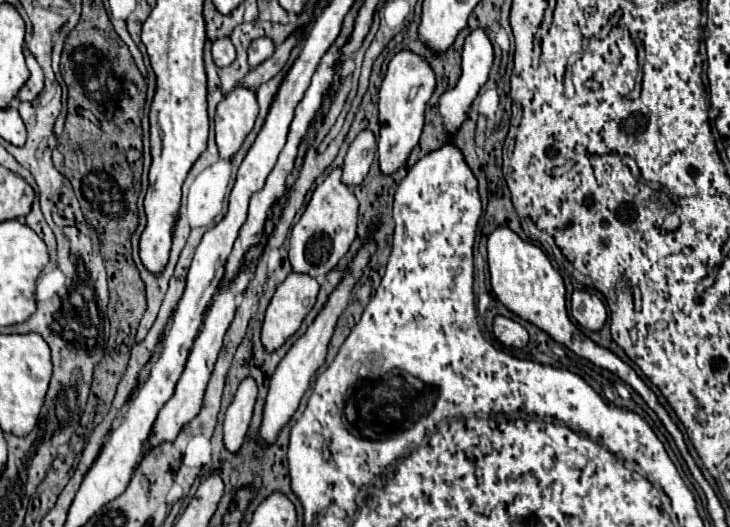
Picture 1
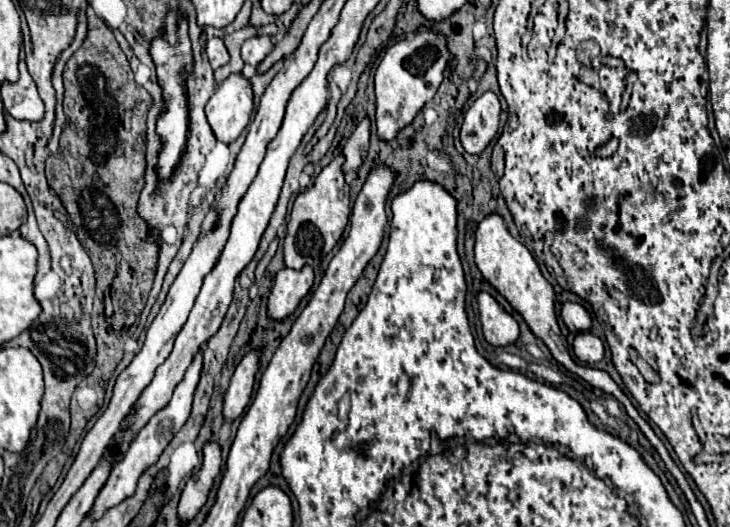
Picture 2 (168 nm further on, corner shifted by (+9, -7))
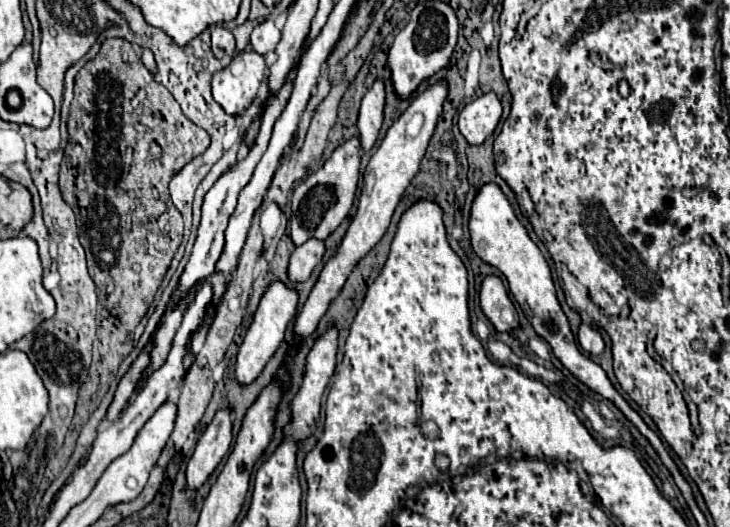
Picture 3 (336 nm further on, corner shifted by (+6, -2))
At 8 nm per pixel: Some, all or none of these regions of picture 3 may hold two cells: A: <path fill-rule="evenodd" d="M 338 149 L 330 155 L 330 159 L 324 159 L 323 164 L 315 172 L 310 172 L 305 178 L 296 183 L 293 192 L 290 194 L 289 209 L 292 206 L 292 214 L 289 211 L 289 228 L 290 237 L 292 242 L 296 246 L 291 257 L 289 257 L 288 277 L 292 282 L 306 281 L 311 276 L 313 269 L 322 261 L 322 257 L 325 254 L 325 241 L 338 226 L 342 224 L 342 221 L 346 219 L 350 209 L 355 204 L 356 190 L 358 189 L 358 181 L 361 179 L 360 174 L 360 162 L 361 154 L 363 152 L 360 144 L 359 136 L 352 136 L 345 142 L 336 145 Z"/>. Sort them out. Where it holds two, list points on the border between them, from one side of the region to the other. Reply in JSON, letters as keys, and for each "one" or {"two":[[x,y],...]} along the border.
{"A":{"two":[[323,240],[311,237],[296,246]]}}

